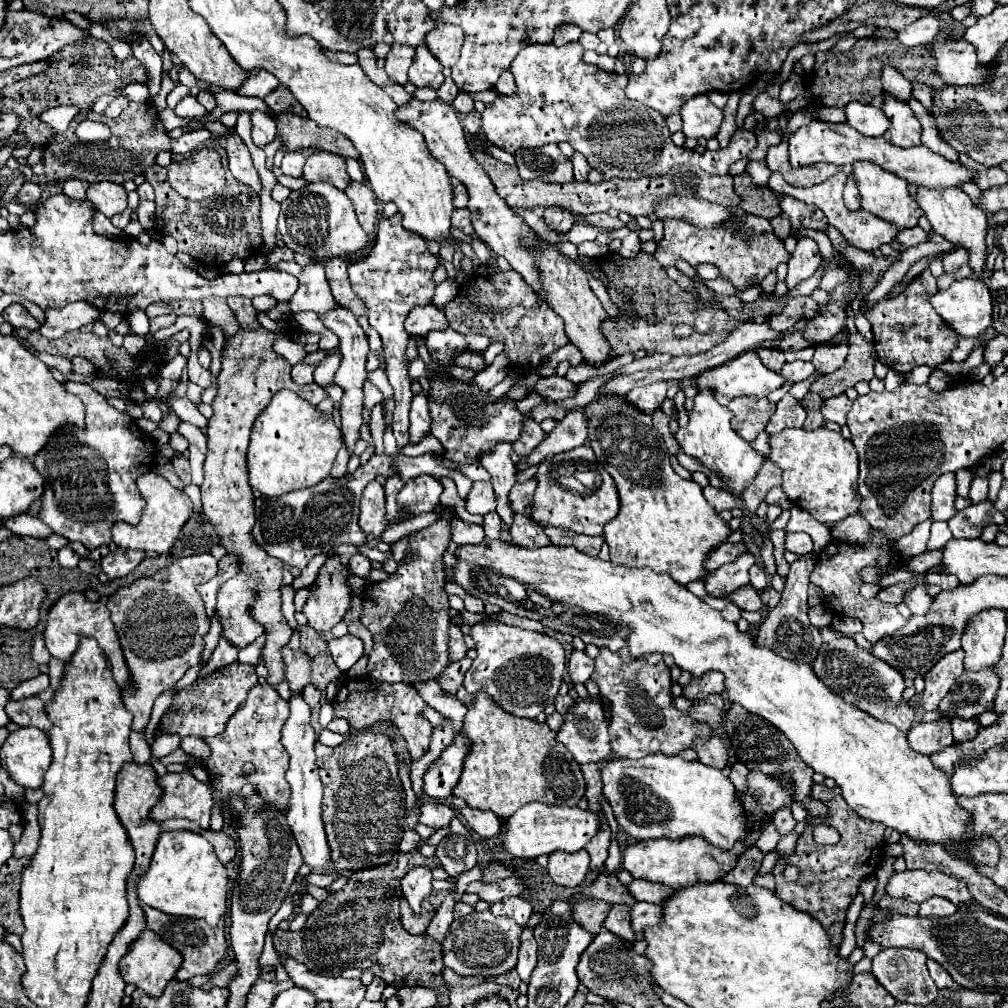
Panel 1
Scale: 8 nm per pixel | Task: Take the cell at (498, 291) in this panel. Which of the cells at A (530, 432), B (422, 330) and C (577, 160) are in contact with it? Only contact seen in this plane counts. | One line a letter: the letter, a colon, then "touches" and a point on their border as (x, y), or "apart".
A: apart
B: touches (446, 317)
C: apart

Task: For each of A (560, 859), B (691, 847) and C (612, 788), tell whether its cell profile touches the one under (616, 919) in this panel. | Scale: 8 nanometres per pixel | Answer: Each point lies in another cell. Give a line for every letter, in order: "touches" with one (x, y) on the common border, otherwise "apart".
A: apart
B: apart
C: apart

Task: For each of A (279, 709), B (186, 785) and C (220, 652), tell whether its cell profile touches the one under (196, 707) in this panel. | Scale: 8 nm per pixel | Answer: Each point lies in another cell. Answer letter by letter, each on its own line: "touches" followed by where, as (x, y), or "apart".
A: touches (232, 714)
B: apart
C: touches (217, 669)

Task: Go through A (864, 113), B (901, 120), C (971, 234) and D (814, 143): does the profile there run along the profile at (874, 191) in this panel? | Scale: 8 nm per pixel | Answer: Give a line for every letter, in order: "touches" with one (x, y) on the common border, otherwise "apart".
A: apart
B: apart
C: touches (917, 204)
D: touches (884, 169)

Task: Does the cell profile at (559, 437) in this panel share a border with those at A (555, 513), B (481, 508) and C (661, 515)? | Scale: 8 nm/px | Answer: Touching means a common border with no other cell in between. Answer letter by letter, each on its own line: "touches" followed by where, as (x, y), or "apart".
A: touches (571, 449)
B: apart
C: touches (586, 423)

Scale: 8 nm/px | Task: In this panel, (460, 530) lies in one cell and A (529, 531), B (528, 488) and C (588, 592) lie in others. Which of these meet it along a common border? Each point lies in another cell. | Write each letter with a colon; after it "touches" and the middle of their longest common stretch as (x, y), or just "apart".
A: apart
B: apart
C: touches (472, 543)

